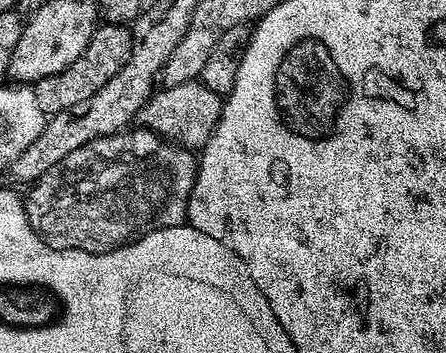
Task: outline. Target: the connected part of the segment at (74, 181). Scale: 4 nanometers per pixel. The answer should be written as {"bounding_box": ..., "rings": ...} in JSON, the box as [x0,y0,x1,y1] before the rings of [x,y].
{"bounding_box":[24,128,198,253],"rings":[[[134,128],[121,133],[112,133],[109,137],[98,137],[95,141],[84,143],[84,147],[76,147],[76,151],[72,151],[72,155],[64,155],[64,159],[60,159],[60,163],[56,163],[52,167],[52,171],[44,171],[44,175],[29,186],[27,193],[30,194],[25,194],[24,197],[26,214],[32,222],[34,232],[45,245],[51,245],[54,249],[81,249],[83,253],[104,253],[107,249],[118,249],[121,245],[130,245],[134,241],[139,241],[152,231],[187,224],[188,199],[192,195],[194,181],[198,178],[198,162],[195,154],[190,154],[193,152],[159,137],[147,128]]]}

